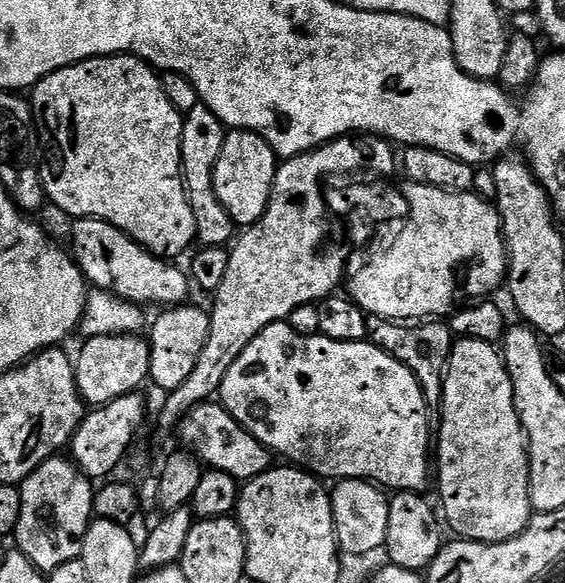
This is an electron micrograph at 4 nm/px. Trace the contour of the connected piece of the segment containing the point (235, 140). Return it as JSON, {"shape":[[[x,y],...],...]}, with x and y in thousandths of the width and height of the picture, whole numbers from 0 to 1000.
{"shape":[[[441,221],[398,226],[393,266],[386,266],[386,280],[379,286],[379,328],[419,389],[437,389],[464,376],[478,348],[490,288],[488,261],[464,232]]]}

